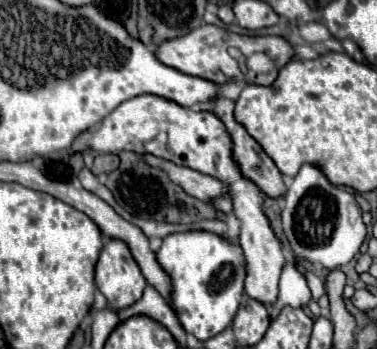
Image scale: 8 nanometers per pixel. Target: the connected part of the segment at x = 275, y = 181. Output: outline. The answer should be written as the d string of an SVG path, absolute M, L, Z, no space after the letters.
M218 96L218 98L214 100L212 114L218 116L218 118L224 122L224 126L226 126L230 138L232 138L232 160L240 166L242 176L244 176L246 180L254 182L264 194L268 194L268 196L272 196L272 198L280 198L280 196L286 192L282 174L280 174L280 170L276 168L276 164L272 162L272 158L262 150L262 146L248 134L248 130L244 128L244 124L240 124L240 122L234 118L234 102L228 100L228 98Z

